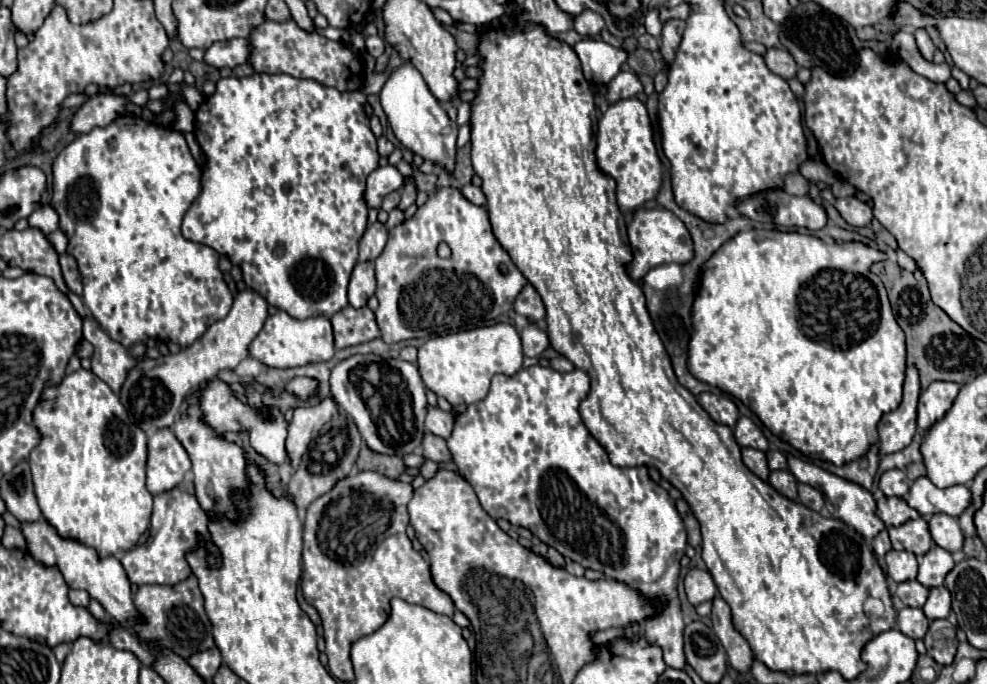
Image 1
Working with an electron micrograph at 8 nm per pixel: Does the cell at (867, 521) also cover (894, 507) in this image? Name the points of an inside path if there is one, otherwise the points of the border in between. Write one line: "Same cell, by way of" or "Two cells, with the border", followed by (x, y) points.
Two cells, with the border (876, 501), (875, 514), (883, 521), (883, 524), (885, 524), (886, 529)

